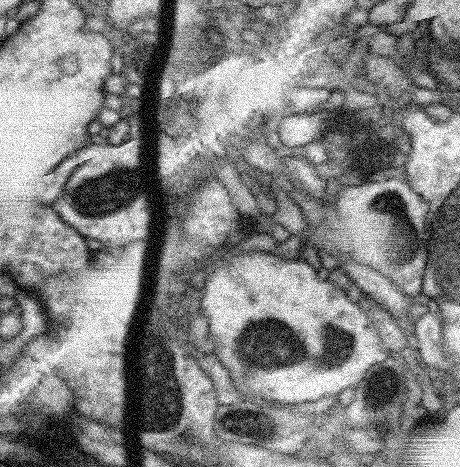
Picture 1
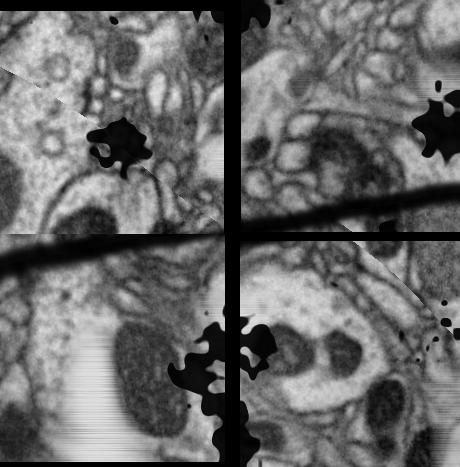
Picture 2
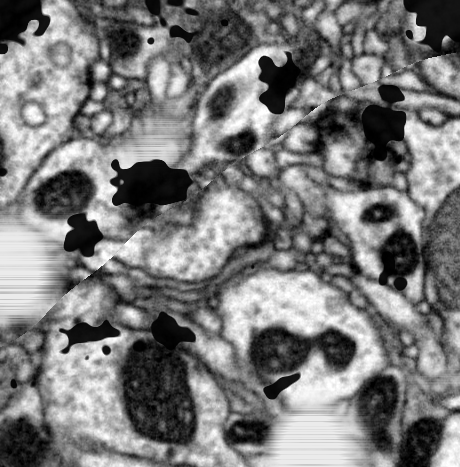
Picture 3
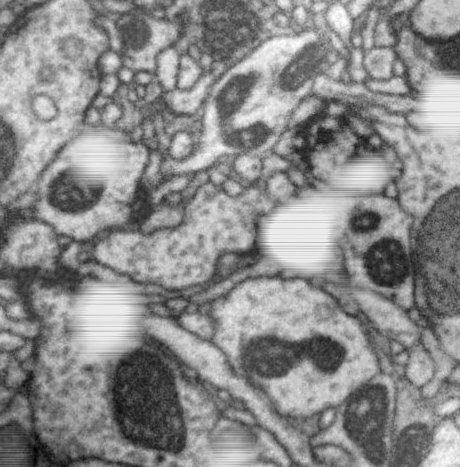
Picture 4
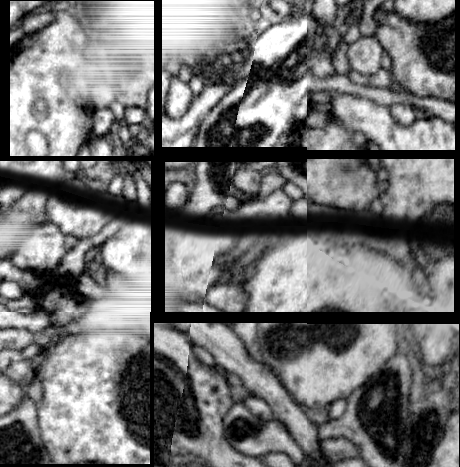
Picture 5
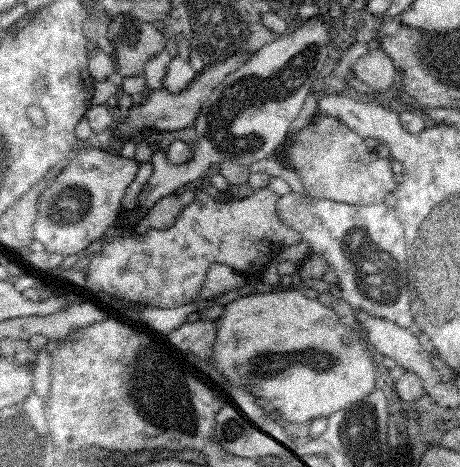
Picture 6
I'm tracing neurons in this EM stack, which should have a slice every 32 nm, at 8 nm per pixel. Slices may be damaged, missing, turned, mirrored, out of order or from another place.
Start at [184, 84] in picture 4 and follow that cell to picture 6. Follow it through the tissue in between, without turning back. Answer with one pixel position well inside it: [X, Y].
[179, 77]

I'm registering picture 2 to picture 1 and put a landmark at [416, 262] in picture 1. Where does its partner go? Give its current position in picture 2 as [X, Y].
[399, 252]

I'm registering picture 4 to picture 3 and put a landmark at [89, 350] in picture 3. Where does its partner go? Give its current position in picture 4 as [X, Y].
[78, 356]

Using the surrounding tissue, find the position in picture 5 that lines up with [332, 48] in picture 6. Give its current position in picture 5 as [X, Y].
[322, 35]

